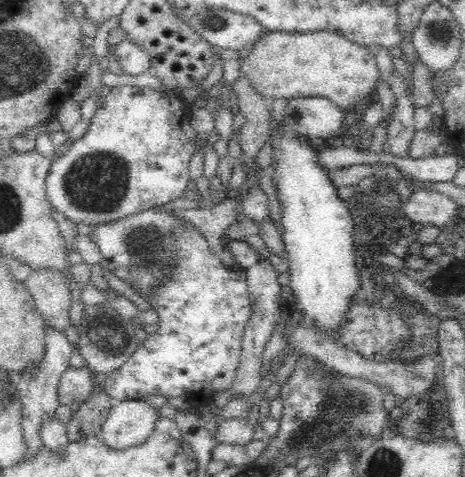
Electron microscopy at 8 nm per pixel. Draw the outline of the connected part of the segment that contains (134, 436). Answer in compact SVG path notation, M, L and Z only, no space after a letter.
M140 399L114 402L98 437L116 450L144 444L156 426L158 409Z

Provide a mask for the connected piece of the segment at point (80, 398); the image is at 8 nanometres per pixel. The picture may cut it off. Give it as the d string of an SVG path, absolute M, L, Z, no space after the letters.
M68 368L58 382L58 400L62 406L83 404L93 392L93 382L90 373L83 368Z

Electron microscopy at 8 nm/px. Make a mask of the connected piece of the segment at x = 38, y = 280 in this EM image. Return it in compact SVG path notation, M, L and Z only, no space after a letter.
M32 271L23 283L35 300L36 310L50 328L66 333L71 325L68 311L71 294L62 273L56 271Z

